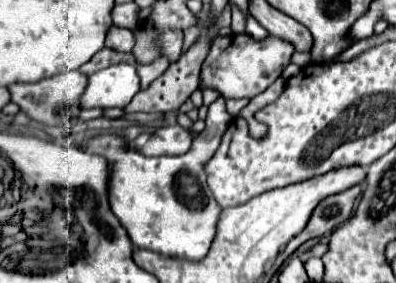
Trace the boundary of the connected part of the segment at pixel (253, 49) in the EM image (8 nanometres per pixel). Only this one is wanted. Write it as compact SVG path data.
M242 33L232 37L216 37L212 41L210 53L206 57L206 65L202 65L202 81L200 89L210 87L220 91L224 99L252 99L258 93L266 91L290 65L290 57L294 53L294 45L290 41L284 41L280 37L266 37L262 41L256 41L254 37Z

